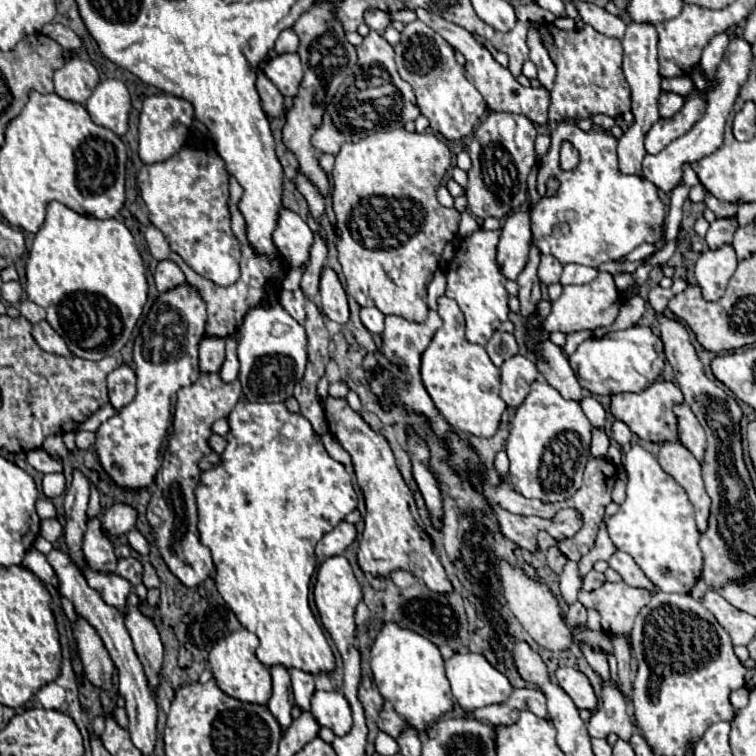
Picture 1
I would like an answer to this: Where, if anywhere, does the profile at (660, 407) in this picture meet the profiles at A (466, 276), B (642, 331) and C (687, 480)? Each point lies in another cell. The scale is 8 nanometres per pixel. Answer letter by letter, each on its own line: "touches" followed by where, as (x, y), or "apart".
A: apart
B: touches (636, 392)
C: touches (667, 441)

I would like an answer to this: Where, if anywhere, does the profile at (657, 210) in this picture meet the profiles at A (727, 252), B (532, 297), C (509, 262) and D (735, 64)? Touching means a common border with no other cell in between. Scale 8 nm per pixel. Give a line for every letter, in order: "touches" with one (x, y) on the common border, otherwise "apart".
A: apart
B: touches (537, 248)
C: touches (530, 226)
D: touches (651, 182)

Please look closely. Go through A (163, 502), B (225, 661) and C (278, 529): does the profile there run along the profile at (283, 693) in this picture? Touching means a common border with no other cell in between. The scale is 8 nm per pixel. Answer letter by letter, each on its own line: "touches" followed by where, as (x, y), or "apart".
A: apart
B: touches (271, 685)
C: touches (280, 664)

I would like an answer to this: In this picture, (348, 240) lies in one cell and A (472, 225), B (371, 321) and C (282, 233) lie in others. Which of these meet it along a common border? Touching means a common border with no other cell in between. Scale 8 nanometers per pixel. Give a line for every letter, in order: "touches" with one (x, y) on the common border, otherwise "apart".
A: touches (458, 224)
B: touches (375, 307)
C: apart

